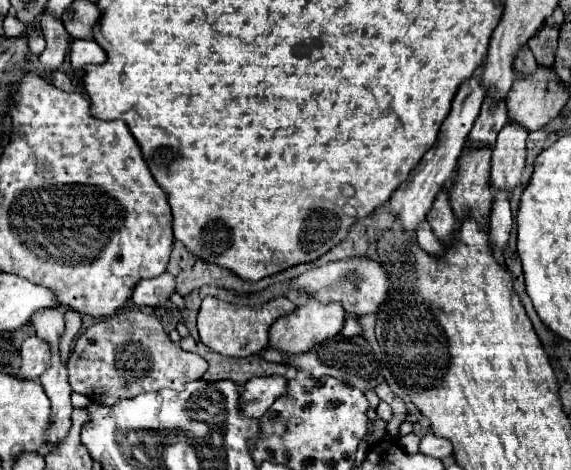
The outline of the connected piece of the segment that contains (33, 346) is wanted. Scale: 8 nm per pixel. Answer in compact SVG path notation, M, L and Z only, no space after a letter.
M29 336L23 342L23 366L19 378L37 378L41 376L51 362L51 346L39 336Z

